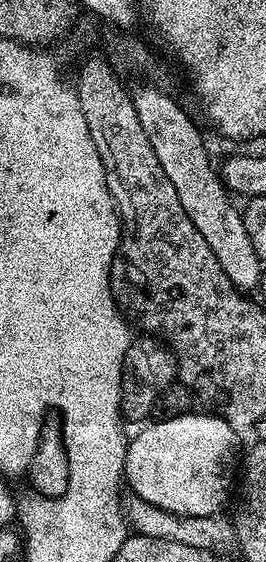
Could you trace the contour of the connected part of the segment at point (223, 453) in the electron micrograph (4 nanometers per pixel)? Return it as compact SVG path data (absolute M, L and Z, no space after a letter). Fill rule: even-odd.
M190 411L179 415L178 417L167 417L164 419L154 420L154 425L146 424L141 434L137 438L132 438L131 447L125 450L125 467L127 470L127 485L131 490L132 496L137 497L139 500L145 500L147 504L153 504L157 508L161 508L165 512L171 512L177 517L187 516L211 516L213 514L220 514L221 508L225 505L225 500L229 497L229 488L234 488L235 477L233 481L233 468L238 468L239 465L239 453L237 457L237 437L239 437L238 430L231 428L229 424L220 416L209 413L197 413L198 411Z

